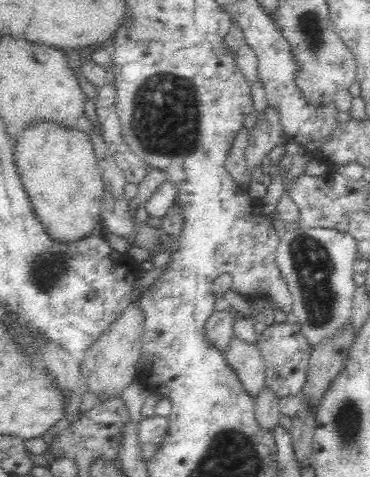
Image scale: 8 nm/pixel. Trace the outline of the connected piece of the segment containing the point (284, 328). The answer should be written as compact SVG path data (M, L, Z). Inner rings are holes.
M270 323L257 335L257 347L266 366L265 385L279 399L286 396L299 396L308 377L311 346L302 334L298 323Z

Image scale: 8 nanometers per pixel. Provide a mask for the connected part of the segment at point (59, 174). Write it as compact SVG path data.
M36 120L14 140L15 165L33 211L43 224L48 237L56 243L72 243L101 230L100 204L104 181L97 165L93 144L85 132L68 128L51 120Z

